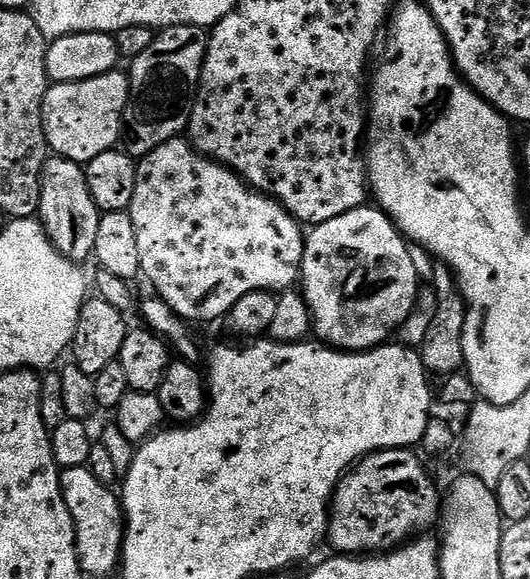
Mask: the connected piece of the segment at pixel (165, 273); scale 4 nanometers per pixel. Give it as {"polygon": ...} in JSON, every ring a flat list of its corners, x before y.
{"polygon":[[178,136,172,138,170,142,159,144,159,148,155,148,150,154,144,155,137,162,135,196,131,196,131,204,127,213,131,216,131,224,135,224,135,240,139,240,139,264,141,265,143,278,146,278,153,285,152,293,165,301,181,319,189,324,213,322,216,318,217,321,224,319,229,309,243,296,247,296,247,292,259,292,260,290,284,292,292,290,298,285,306,239,302,223,292,218,274,198,254,190,235,171,227,169,226,166,214,162,213,159,207,158,203,154,197,153,184,137]]}

